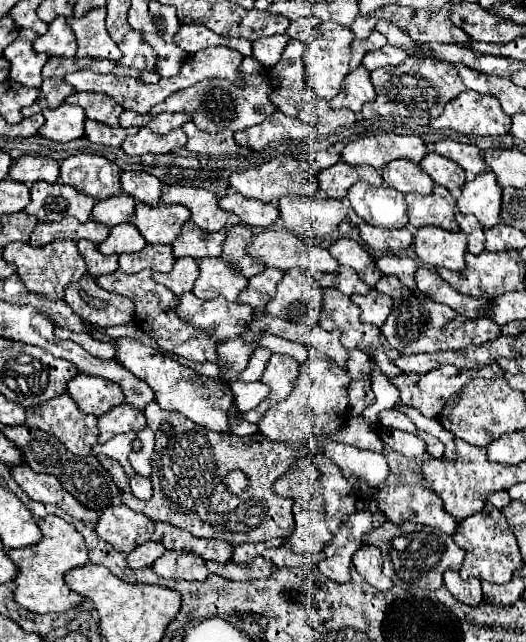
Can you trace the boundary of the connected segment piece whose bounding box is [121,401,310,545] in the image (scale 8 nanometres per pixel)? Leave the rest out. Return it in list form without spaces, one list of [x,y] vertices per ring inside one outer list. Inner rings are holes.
[[[157,401],[145,407],[145,417],[147,417],[149,429],[155,433],[155,453],[151,457],[153,471],[149,477],[153,485],[153,497],[149,501],[141,501],[133,493],[123,493],[121,499],[125,505],[129,505],[137,513],[147,515],[153,521],[163,521],[175,527],[181,527],[195,537],[215,537],[215,539],[229,541],[231,545],[259,543],[275,537],[287,539],[293,533],[293,527],[295,527],[293,513],[291,513],[293,499],[277,495],[273,491],[273,483],[281,479],[298,459],[310,454],[305,444],[301,443],[298,448],[293,449],[291,445],[283,441],[271,441],[261,433],[255,433],[249,437],[227,437],[225,433],[209,431],[193,423],[191,419],[185,419],[185,415],[177,411],[163,411]],[[235,469],[243,471],[249,479],[249,485],[241,495],[231,493],[225,485],[227,473]]]

